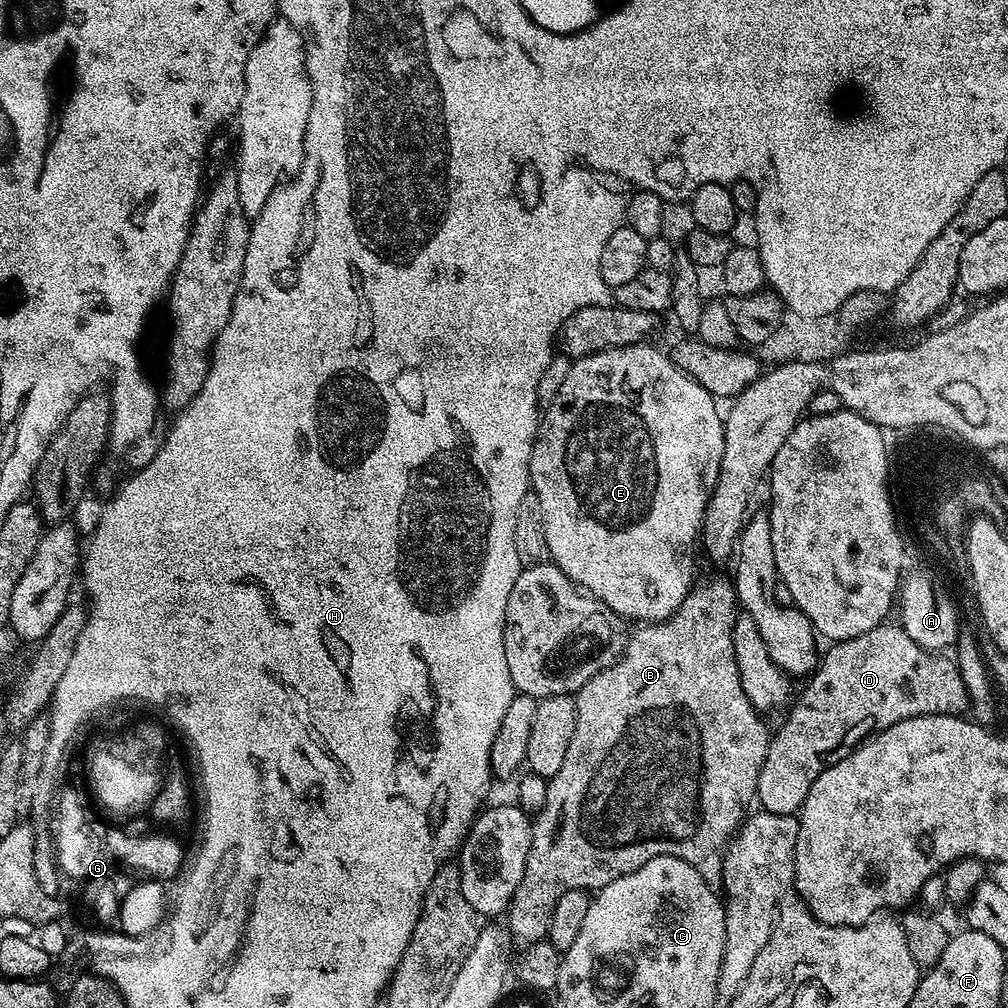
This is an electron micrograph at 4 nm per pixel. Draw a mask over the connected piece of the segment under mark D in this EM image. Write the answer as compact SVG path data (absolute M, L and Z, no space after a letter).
M885 622L852 636L848 640L837 640L828 653L819 657L815 672L811 673L808 685L795 697L794 703L787 709L788 717L780 729L771 733L768 742L766 762L758 774L756 800L759 807L770 814L799 813L804 805L810 786L818 774L826 771L831 764L846 758L865 740L886 730L906 718L915 716L958 716L969 711L966 686L956 666L955 659L944 654L933 654L918 646L910 634L896 622Z

